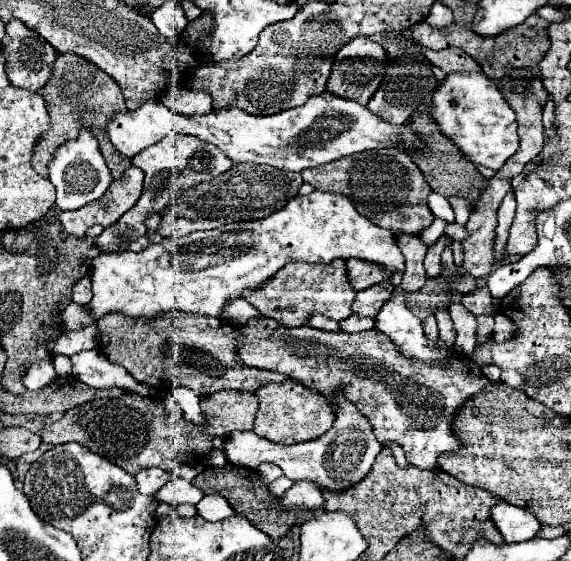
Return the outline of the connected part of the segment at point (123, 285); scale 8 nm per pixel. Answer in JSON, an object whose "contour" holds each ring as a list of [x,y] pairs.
{"contour":[[[313,190],[307,196],[295,196],[287,202],[285,208],[277,210],[259,220],[245,220],[235,224],[225,224],[205,232],[193,232],[181,238],[163,238],[157,244],[141,252],[117,252],[117,254],[99,254],[91,262],[91,290],[93,298],[85,306],[91,312],[93,322],[111,312],[123,312],[131,318],[151,318],[159,312],[181,310],[193,312],[199,316],[219,318],[223,308],[237,298],[245,298],[247,290],[257,290],[267,280],[271,280],[277,270],[281,270],[287,262],[311,262],[311,264],[327,264],[335,258],[361,258],[371,260],[375,264],[383,264],[387,268],[395,268],[393,284],[401,284],[401,276],[405,270],[405,260],[401,250],[397,248],[395,236],[391,238],[391,230],[385,230],[371,220],[363,218],[351,198],[337,192],[321,192]]]}

